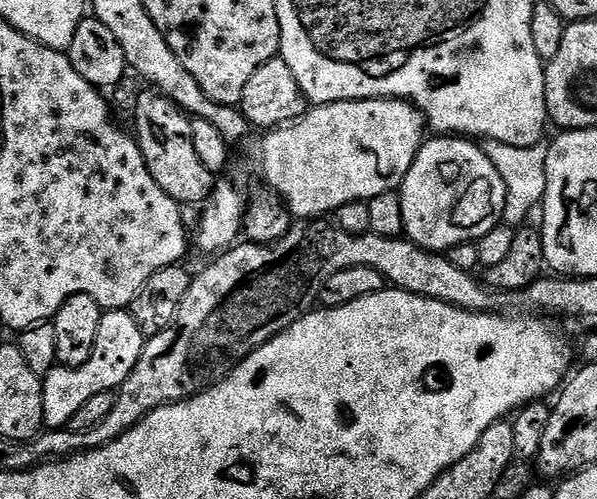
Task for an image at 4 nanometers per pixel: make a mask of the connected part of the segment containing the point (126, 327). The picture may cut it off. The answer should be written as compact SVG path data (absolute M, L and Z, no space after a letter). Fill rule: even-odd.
M109 310L99 322L99 334L95 334L95 350L87 362L78 368L55 367L43 377L43 414L45 428L52 430L66 427L79 409L95 398L95 394L116 393L121 383L135 370L145 349L147 337L139 330L132 311Z

